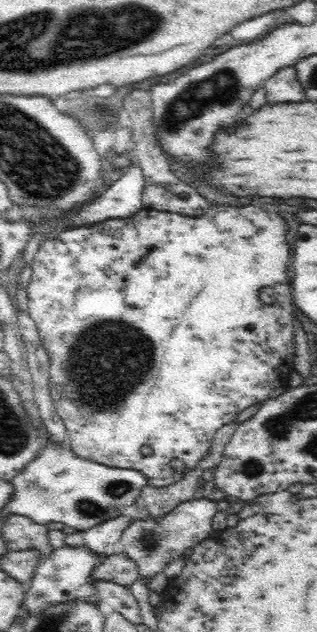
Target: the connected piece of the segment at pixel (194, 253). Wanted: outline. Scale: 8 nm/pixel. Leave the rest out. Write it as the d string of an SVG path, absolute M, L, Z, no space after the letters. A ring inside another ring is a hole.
M212 206L208 212L205 212L204 209L200 213L200 216L196 217L188 217L174 212L164 212L162 209L145 207L144 209L138 209L136 213L133 213L132 217L121 217L120 219L109 219L106 222L97 222L94 223L94 226L90 226L90 228L74 226L74 230L66 230L58 240L42 242L42 248L34 256L34 264L32 264L34 274L32 274L32 282L28 286L28 296L30 296L28 315L36 323L38 335L42 339L42 345L44 345L46 353L48 353L48 359L50 359L50 394L53 396L56 412L60 416L60 419L64 421L65 428L68 430L69 444L72 445L72 449L75 450L76 454L79 454L82 458L87 458L88 461L106 464L110 468L126 468L140 471L140 473L144 473L145 479L149 480L149 485L156 488L168 487L174 484L178 478L183 478L182 474L177 473L170 467L172 460L184 461L185 465L190 469L193 469L200 461L207 461L210 459L211 444L218 433L231 422L239 421L240 416L244 416L242 410L246 410L250 406L256 406L258 404L256 400L266 400L268 396L272 396L272 392L276 390L276 387L279 387L280 383L287 379L290 368L294 368L294 326L292 326L292 320L295 319L295 316L291 313L292 308L287 307L287 300L290 300L290 294L288 294L290 292L290 278L288 278L286 270L288 270L290 248L288 248L288 242L286 241L286 231L287 224L283 216L276 216L274 212L260 210L260 208L254 208L254 206L240 206L240 208ZM262 288L274 288L277 299L280 299L280 303L284 303L284 308L260 308L260 306L264 306L262 300L260 300L260 292L258 292ZM262 312L270 312L270 314L274 312L276 314L274 320L268 318L266 322L284 322L284 324L256 324L256 322L264 322L260 318Z

